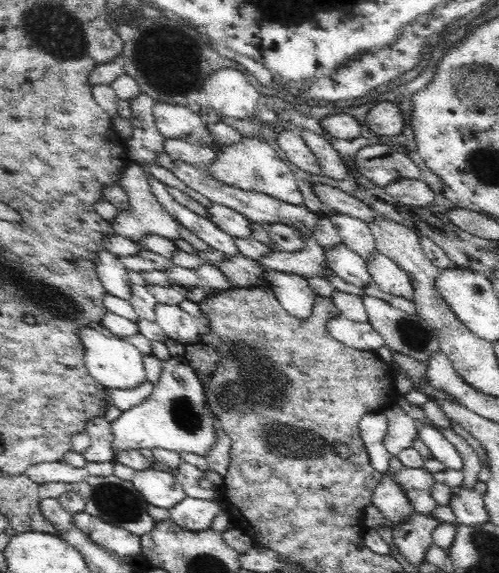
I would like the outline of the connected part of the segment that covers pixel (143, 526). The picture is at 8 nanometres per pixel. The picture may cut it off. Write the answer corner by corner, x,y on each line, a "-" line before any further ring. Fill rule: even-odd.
88,474
88,477
78,481
78,483
50,482
38,484
37,490
41,499
59,499
64,492
74,492
84,500
86,513
106,521
106,523
114,524
114,527
128,530
133,535
142,536
150,533
156,523
149,514
148,506
150,503
145,499
145,496
134,487
130,480
124,481
114,474
106,477

